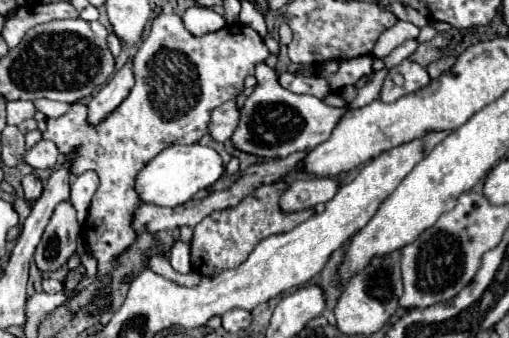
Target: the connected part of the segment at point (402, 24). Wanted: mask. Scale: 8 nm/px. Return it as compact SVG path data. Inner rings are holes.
M398 21L394 27L386 29L386 33L380 35L380 39L378 39L378 43L376 43L376 47L372 49L370 55L380 57L380 59L388 57L392 53L392 49L396 49L402 41L418 37L418 31L420 29L416 25L412 25L408 21Z

